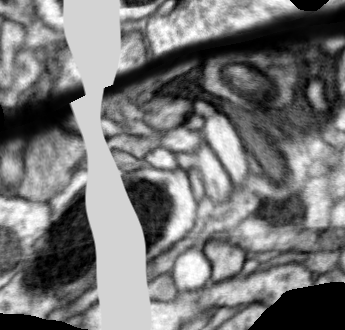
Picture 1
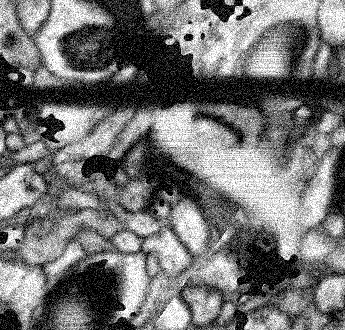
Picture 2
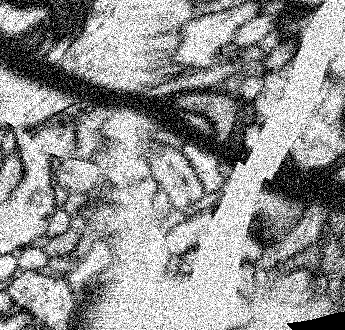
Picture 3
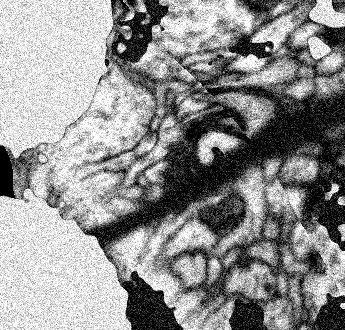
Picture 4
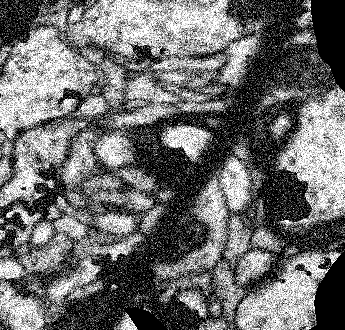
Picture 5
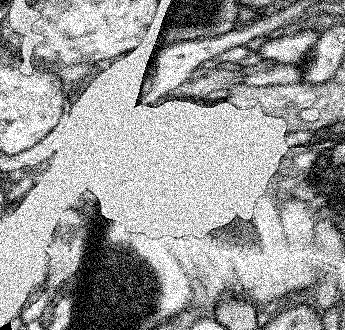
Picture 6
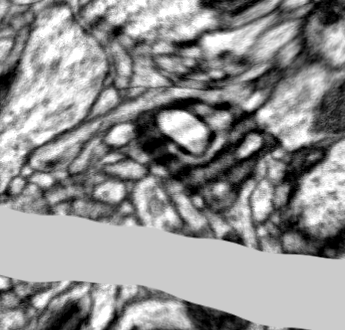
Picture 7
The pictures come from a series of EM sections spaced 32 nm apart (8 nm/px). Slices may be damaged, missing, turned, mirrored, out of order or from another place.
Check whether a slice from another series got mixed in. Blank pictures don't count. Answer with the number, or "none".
none

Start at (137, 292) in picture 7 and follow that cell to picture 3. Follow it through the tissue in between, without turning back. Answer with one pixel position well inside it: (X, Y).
(163, 205)

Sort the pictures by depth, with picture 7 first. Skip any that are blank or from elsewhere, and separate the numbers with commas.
7, 5, 3, 4, 2, 1, 6

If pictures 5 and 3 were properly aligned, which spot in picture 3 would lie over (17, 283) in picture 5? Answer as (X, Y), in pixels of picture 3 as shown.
(43, 271)

